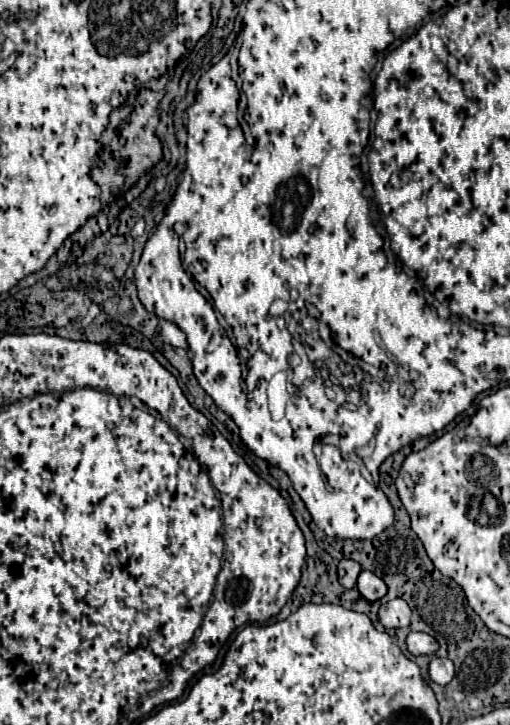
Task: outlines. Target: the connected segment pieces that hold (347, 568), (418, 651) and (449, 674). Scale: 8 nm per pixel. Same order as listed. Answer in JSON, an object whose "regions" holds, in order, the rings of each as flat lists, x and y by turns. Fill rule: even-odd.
{"regions":[[[353,559,339,561,339,583,347,589,353,589,357,585,357,577,361,573,361,565]],[[409,633,409,637,407,637,407,649,413,655,435,655,437,649,439,649,439,643,431,635]],[[433,657,431,665,429,665,429,675,431,675,431,681,435,681,439,685,451,683,451,679,455,677,453,661,451,659,441,659,441,657]]]}

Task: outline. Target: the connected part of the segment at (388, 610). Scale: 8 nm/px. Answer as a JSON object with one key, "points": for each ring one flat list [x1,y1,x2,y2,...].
{"points":[[391,599,379,609,379,621,385,629,393,627,409,627,411,623,411,609,403,599]]}

